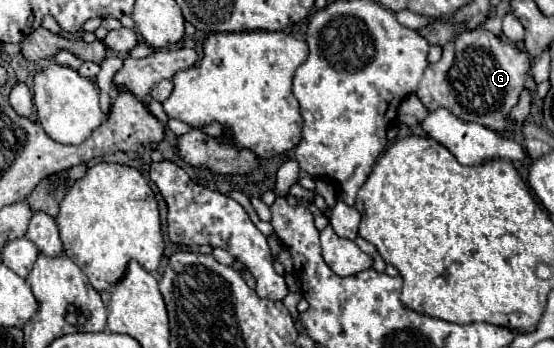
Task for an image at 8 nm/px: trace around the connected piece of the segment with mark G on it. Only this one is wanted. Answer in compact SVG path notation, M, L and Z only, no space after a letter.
M474 29L450 41L440 61L426 67L416 95L428 111L444 107L462 121L480 123L494 131L508 131L512 123L506 121L506 115L518 103L528 69L530 59L526 53L514 49L486 29Z

